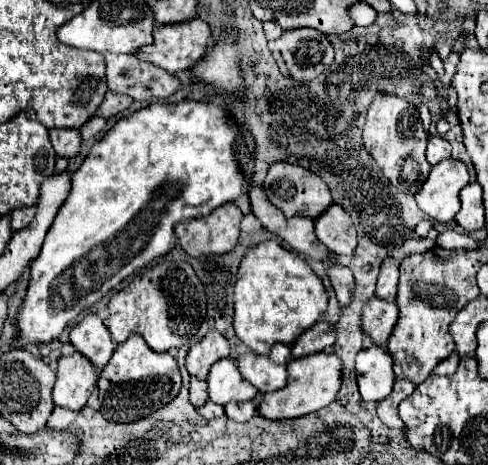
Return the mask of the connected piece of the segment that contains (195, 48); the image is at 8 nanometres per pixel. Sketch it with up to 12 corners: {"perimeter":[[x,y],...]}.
{"perimeter":[[203,19],[157,25],[137,59],[175,75],[207,53]]}

